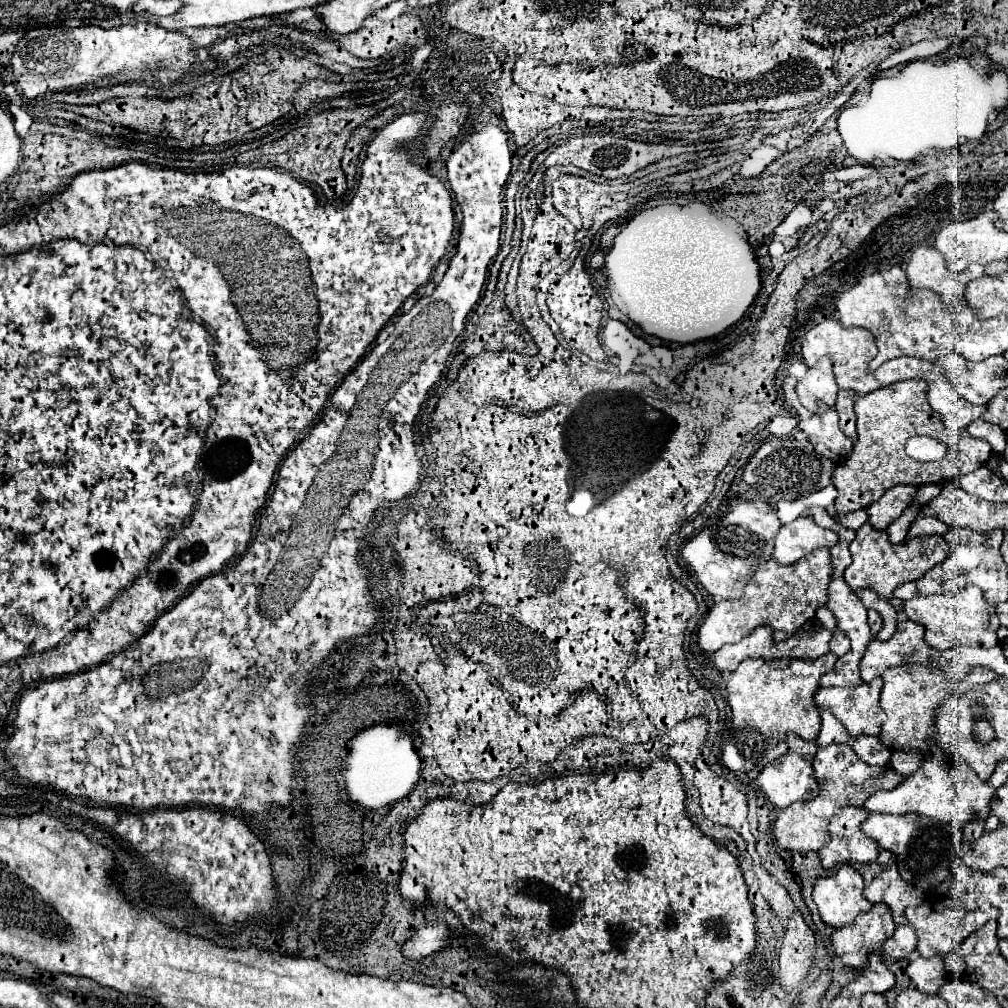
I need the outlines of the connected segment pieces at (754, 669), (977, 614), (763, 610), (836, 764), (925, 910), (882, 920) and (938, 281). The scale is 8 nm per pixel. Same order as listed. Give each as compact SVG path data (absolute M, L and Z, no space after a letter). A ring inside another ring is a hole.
M834 653L822 655L816 661L744 659L726 683L732 729L722 747L722 765L730 771L762 769L762 755L786 753L786 735L790 731L802 739L816 739L822 719L812 703L812 695L820 687L820 677L834 667L836 659Z
M964 587L958 591L950 591L944 595L926 595L904 601L904 611L908 619L924 625L926 643L936 649L950 649L954 645L980 645L994 647L996 645L996 629L1000 627L994 607L986 603L982 591L978 587Z
M814 549L802 561L790 567L776 565L776 561L764 561L754 571L744 587L744 597L738 601L718 601L706 615L698 629L698 645L714 653L726 643L738 643L752 629L766 625L772 629L774 641L792 637L808 619L814 617L816 607L826 603L826 585L832 577L832 561L828 549Z
M834 743L826 747L818 747L814 757L814 773L818 779L818 795L812 801L798 801L790 807L782 809L774 821L774 837L782 849L788 851L818 851L828 843L828 821L834 815L836 809L854 805L862 807L870 795L882 789L894 789L902 781L906 781L904 775L894 773L890 765L886 767L874 767L864 763L854 749L846 743Z
M924 901L918 907L910 907L906 909L906 919L914 925L916 935L918 935L918 953L928 953L922 957L934 957L934 955L948 955L950 951L954 951L972 931L980 929L986 922L990 920L997 920L1000 916L999 909L986 903L980 909L974 911L966 911L962 908L944 907L942 903L930 903ZM972 916L973 920L972 920Z
M876 903L870 911L856 917L850 927L836 929L832 933L832 945L840 961L852 965L848 969L862 969L868 955L876 951L886 939L894 935L894 921L888 905Z
M934 247L916 249L910 261L906 263L906 275L912 287L934 289L944 299L962 299L966 293L962 285L968 285L964 273L950 271L944 263L944 257L940 257L940 253Z

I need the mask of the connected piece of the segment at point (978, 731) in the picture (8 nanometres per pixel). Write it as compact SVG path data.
M982 719L982 721L974 723L974 737L980 743L990 743L990 741L994 741L994 729Z

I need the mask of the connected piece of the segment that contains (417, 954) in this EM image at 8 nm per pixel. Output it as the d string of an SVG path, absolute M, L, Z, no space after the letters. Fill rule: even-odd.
M444 923L424 925L416 931L416 935L402 947L402 953L410 959L420 959L430 953L436 953L444 947L444 941L448 939L448 927Z

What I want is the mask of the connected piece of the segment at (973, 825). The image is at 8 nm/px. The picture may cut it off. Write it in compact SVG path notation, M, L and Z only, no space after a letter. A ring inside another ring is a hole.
M974 819L974 821L964 825L964 839L968 839L968 841L978 839L982 833L984 833L984 821L982 819Z

